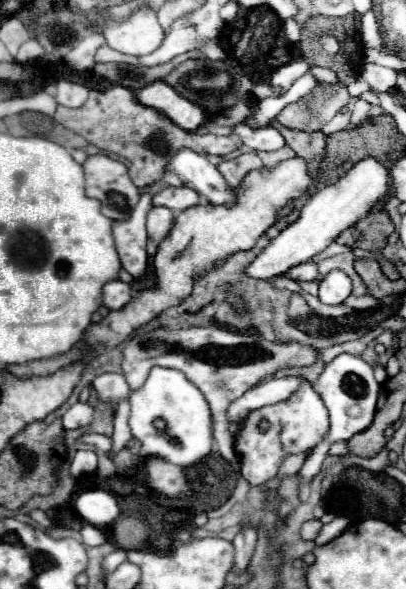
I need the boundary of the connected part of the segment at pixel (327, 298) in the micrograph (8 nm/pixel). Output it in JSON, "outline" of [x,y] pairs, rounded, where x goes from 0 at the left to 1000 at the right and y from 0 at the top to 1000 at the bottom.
{"outline":[[[815,458],[786,482],[786,509],[800,516],[840,516],[865,499],[865,472],[840,458]]]}

